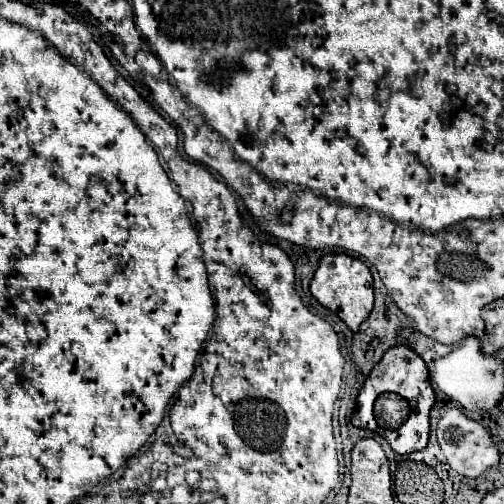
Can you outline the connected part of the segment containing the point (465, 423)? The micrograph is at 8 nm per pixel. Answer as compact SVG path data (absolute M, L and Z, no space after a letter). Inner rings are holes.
M450 409L440 417L436 435L438 435L438 443L444 451L450 467L464 477L478 477L484 469L488 469L490 465L498 465L498 461L500 461L498 449L494 445L492 437L488 435L488 431L478 421L468 419L458 409Z

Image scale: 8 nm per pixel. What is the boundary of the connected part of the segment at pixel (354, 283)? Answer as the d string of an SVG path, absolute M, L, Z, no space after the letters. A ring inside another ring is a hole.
M328 253L320 259L318 269L310 281L310 293L320 305L334 311L352 331L358 331L360 323L366 321L374 305L370 269L360 259L354 259L346 253Z

